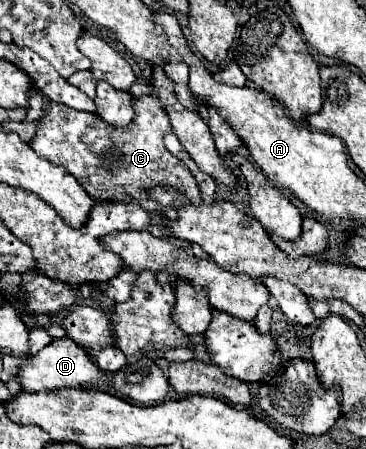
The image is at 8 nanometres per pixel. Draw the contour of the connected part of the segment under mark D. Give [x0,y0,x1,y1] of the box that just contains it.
[17,338,109,392]

